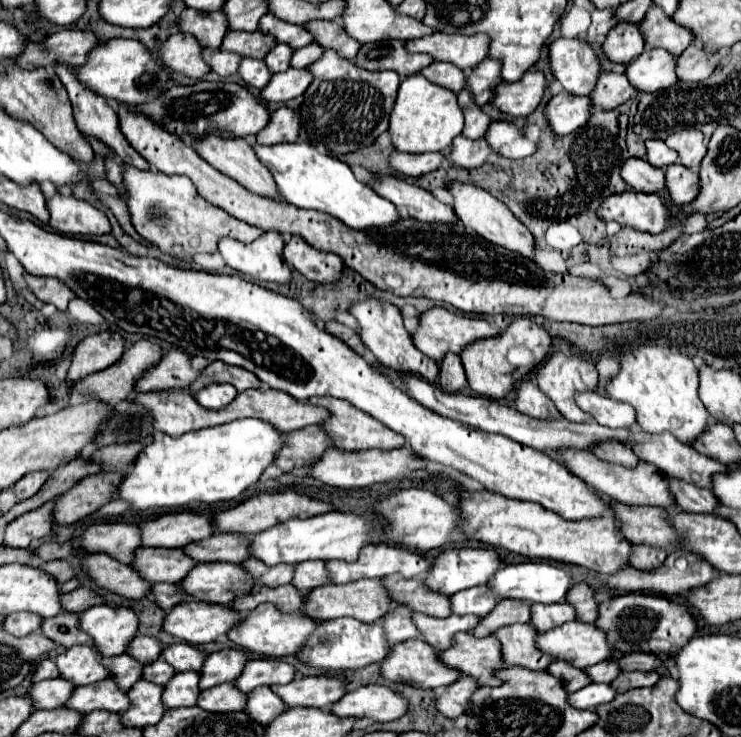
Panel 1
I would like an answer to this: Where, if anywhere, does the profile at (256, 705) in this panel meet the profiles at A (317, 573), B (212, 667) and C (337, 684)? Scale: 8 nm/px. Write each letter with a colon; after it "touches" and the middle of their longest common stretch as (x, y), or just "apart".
A: apart
B: apart
C: touches (278, 696)

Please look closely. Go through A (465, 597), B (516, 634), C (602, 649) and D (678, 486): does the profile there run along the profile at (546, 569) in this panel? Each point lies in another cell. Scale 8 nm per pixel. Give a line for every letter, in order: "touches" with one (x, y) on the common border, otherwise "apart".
A: touches (493, 591)
B: apart
C: apart
D: apart

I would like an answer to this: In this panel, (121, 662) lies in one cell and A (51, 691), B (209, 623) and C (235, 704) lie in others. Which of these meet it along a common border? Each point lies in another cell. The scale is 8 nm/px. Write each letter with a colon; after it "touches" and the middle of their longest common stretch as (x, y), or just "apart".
A: apart
B: apart
C: apart

